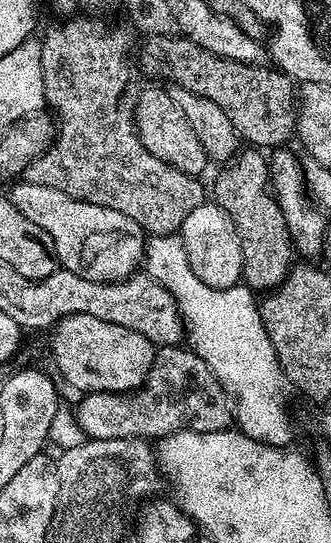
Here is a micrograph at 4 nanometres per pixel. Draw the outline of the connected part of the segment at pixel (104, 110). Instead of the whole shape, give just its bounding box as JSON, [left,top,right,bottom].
[26,20,204,236]

